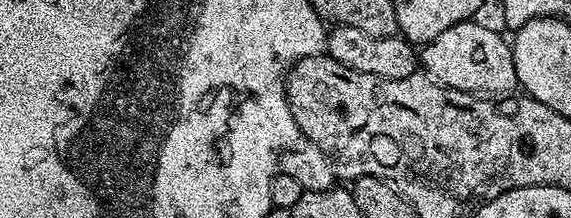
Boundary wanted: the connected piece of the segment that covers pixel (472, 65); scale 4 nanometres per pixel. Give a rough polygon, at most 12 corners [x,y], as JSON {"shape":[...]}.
{"shape":[[462,20],[422,45],[422,71],[472,94],[517,81],[510,43]]}

